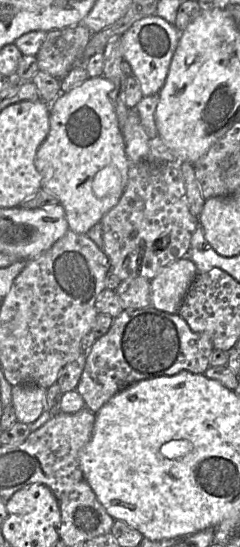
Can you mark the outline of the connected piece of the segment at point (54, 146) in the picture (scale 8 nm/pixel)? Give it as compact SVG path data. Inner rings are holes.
M103 75L88 77L50 103L49 133L36 152L36 167L42 176L41 187L56 196L64 208L68 227L86 234L121 198L128 181L129 160L114 107L109 98L113 84Z

